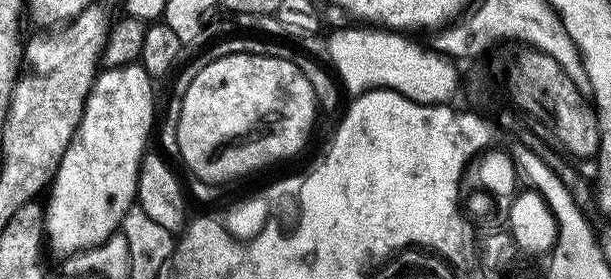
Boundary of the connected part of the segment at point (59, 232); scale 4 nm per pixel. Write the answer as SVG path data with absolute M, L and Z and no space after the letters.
M129 63L127 67L112 67L103 70L94 82L94 87L90 91L90 95L86 98L86 108L82 114L80 125L76 129L76 133L72 137L72 141L68 145L68 149L64 153L64 157L58 166L58 172L54 175L54 181L48 188L48 196L50 200L44 203L44 239L52 250L58 254L58 257L74 255L81 251L87 251L91 247L96 247L105 242L107 238L115 234L122 226L122 218L124 213L128 213L128 209L135 206L138 197L138 170L142 164L142 156L147 154L146 138L150 135L150 130L154 127L154 87L155 80L151 79L150 74L143 69L138 63Z

